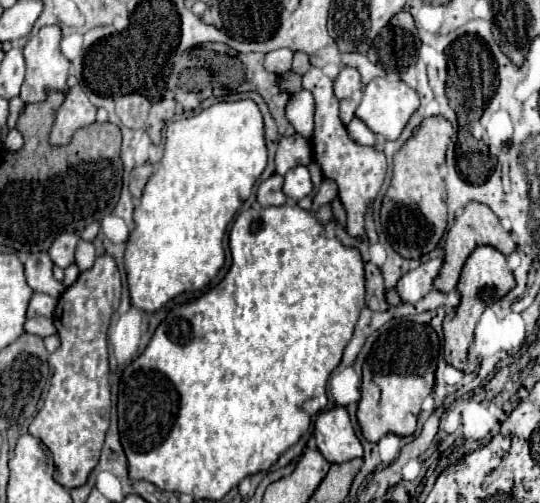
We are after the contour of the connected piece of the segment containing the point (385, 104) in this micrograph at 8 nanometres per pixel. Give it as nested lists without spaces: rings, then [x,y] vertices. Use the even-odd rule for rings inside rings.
[[[375,78],[367,84],[365,92],[363,92],[363,100],[357,108],[357,116],[379,136],[385,140],[397,140],[399,134],[403,132],[403,128],[407,126],[409,118],[413,116],[413,112],[419,108],[419,96],[417,92],[407,86],[401,78]]]

